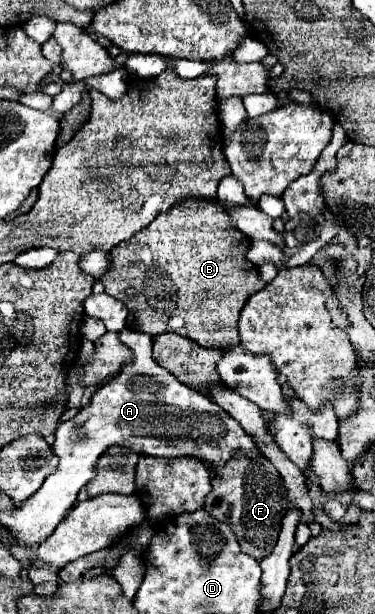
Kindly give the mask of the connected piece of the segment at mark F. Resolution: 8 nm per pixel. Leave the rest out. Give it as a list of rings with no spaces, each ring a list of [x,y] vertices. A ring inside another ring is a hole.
[[[240,450],[224,466],[212,466],[210,474],[212,492],[204,500],[204,510],[232,528],[246,554],[256,560],[266,558],[278,540],[282,516],[290,506],[282,476],[278,476],[278,470],[264,458],[262,452],[258,458],[250,458]]]

